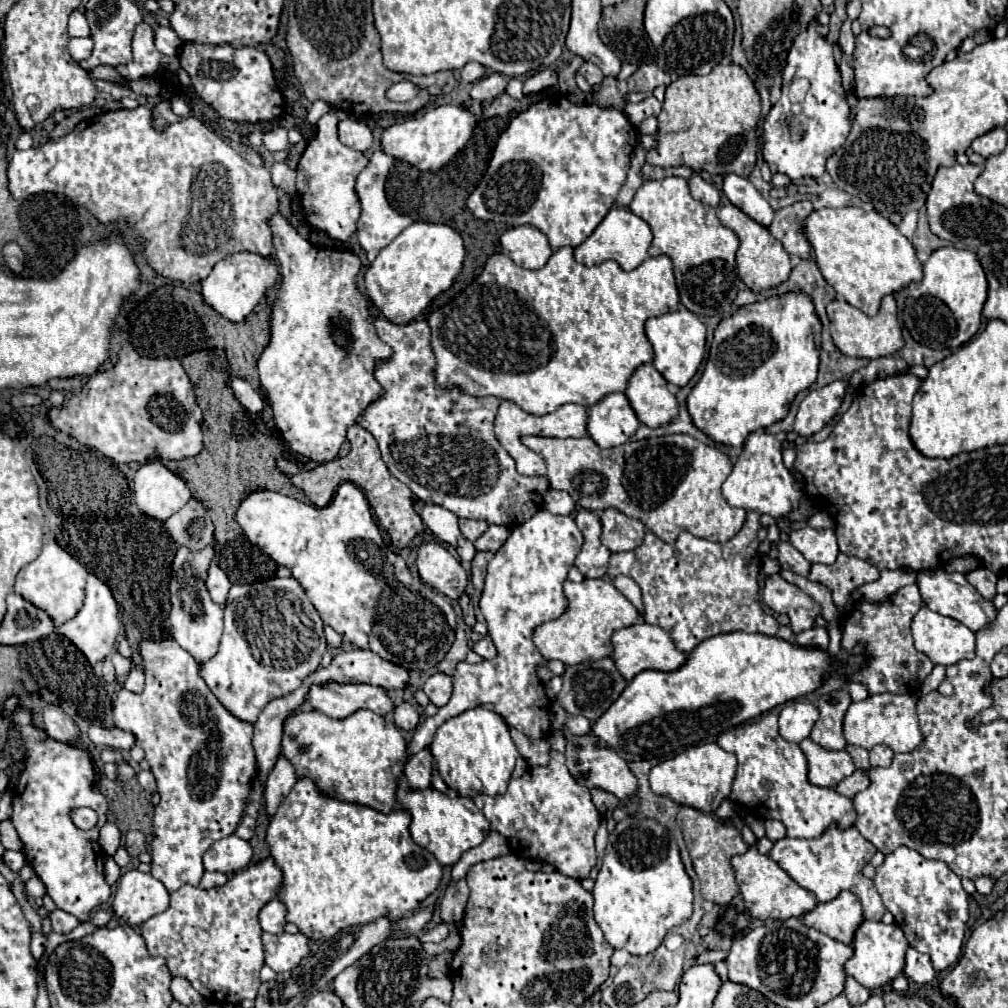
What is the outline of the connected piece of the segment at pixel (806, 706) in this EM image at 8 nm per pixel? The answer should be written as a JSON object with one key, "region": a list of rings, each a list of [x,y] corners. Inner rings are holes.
{"region":[[[794,700],[780,712],[780,736],[788,742],[802,742],[818,720],[818,708],[810,700]]]}

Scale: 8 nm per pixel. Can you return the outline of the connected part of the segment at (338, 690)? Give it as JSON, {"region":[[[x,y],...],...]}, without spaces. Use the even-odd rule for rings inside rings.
{"region":[[[326,684],[312,686],[308,694],[308,702],[314,710],[330,716],[330,718],[348,718],[350,714],[366,708],[380,716],[386,716],[394,710],[394,702],[386,694],[384,688],[370,684]]]}

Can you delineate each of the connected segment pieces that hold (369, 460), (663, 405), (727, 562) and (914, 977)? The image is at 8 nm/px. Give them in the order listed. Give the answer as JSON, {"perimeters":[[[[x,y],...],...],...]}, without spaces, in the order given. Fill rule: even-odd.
{"perimeters":[[[[354,424],[354,426],[348,428],[348,440],[352,444],[352,450],[350,450],[350,454],[346,458],[336,458],[336,460],[330,460],[326,464],[316,466],[310,472],[296,474],[296,476],[292,476],[292,484],[298,486],[300,490],[304,490],[304,494],[312,500],[312,504],[316,504],[320,508],[324,508],[324,506],[330,504],[330,500],[336,494],[336,488],[342,482],[356,484],[364,492],[368,504],[372,504],[376,520],[390,534],[392,544],[396,548],[408,546],[414,536],[418,536],[420,532],[424,532],[424,522],[414,512],[408,486],[402,484],[400,480],[396,480],[394,476],[390,476],[386,464],[380,458],[378,444],[376,444],[376,440],[374,440],[374,436],[370,432],[366,432],[364,428],[360,428],[360,426]]],[[[642,364],[636,368],[628,380],[626,396],[638,420],[650,428],[666,426],[678,416],[678,400],[668,390],[666,378],[662,378],[652,364]]],[[[748,512],[744,528],[724,544],[696,538],[690,532],[682,532],[674,544],[668,544],[654,532],[646,532],[642,546],[612,554],[608,576],[628,574],[638,582],[646,608],[644,620],[670,632],[676,648],[684,654],[690,654],[706,638],[734,630],[776,636],[778,622],[762,610],[756,582],[760,516]]],[[[908,948],[908,952],[906,952],[904,974],[906,974],[906,978],[910,978],[916,984],[928,984],[936,976],[936,972],[930,964],[930,958],[926,954],[920,954],[914,948]]]]}

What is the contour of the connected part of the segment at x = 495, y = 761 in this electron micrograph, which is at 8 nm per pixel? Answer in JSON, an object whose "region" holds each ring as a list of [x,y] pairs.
{"region":[[[484,706],[466,710],[446,720],[436,730],[430,752],[448,788],[466,798],[476,798],[478,794],[488,794],[492,798],[502,796],[508,788],[514,762],[518,758],[518,750],[510,738],[510,728],[506,720],[498,712],[492,712]]]}

